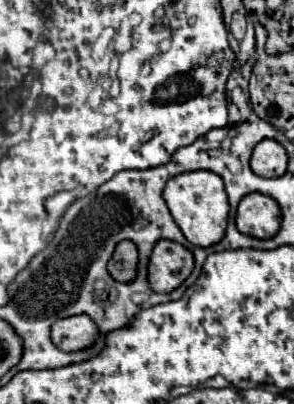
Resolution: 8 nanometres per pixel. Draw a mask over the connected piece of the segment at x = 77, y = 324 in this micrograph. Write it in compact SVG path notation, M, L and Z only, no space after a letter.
M85 314L61 318L51 326L51 342L65 352L83 350L91 346L95 338L97 338L97 326Z

